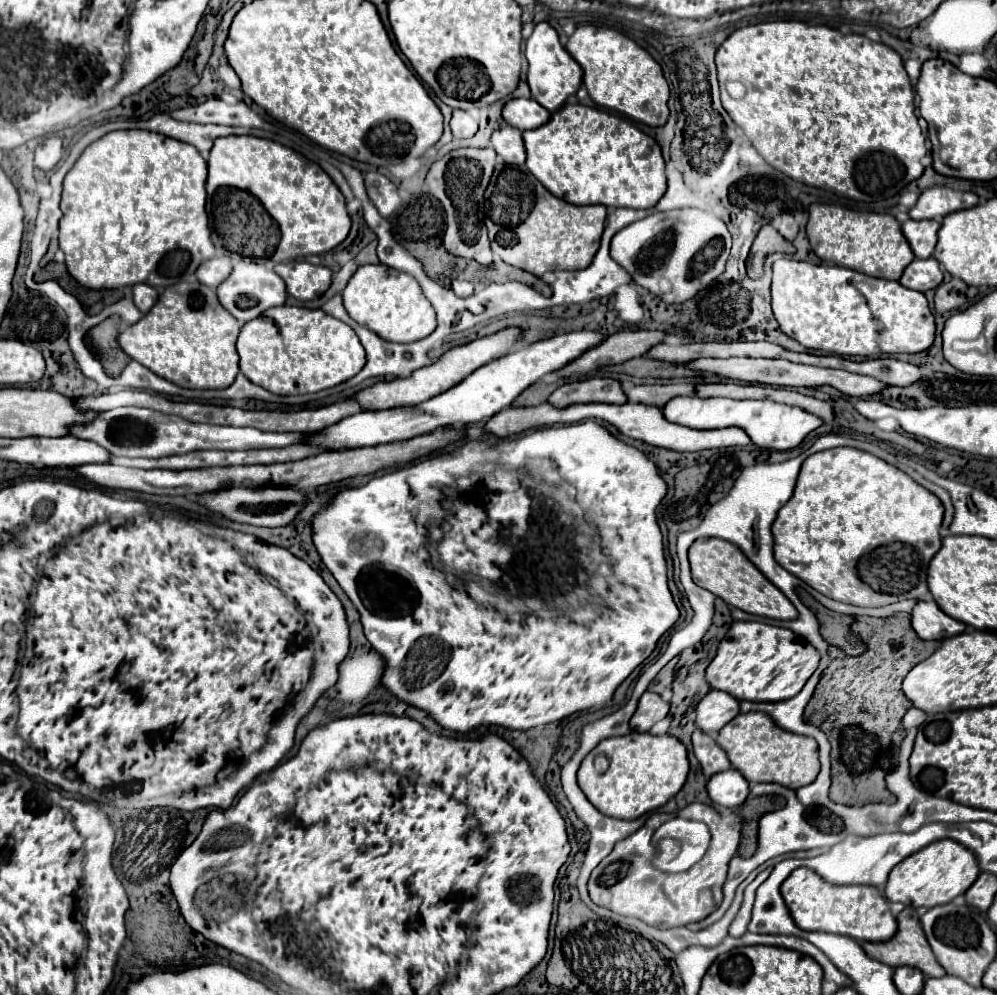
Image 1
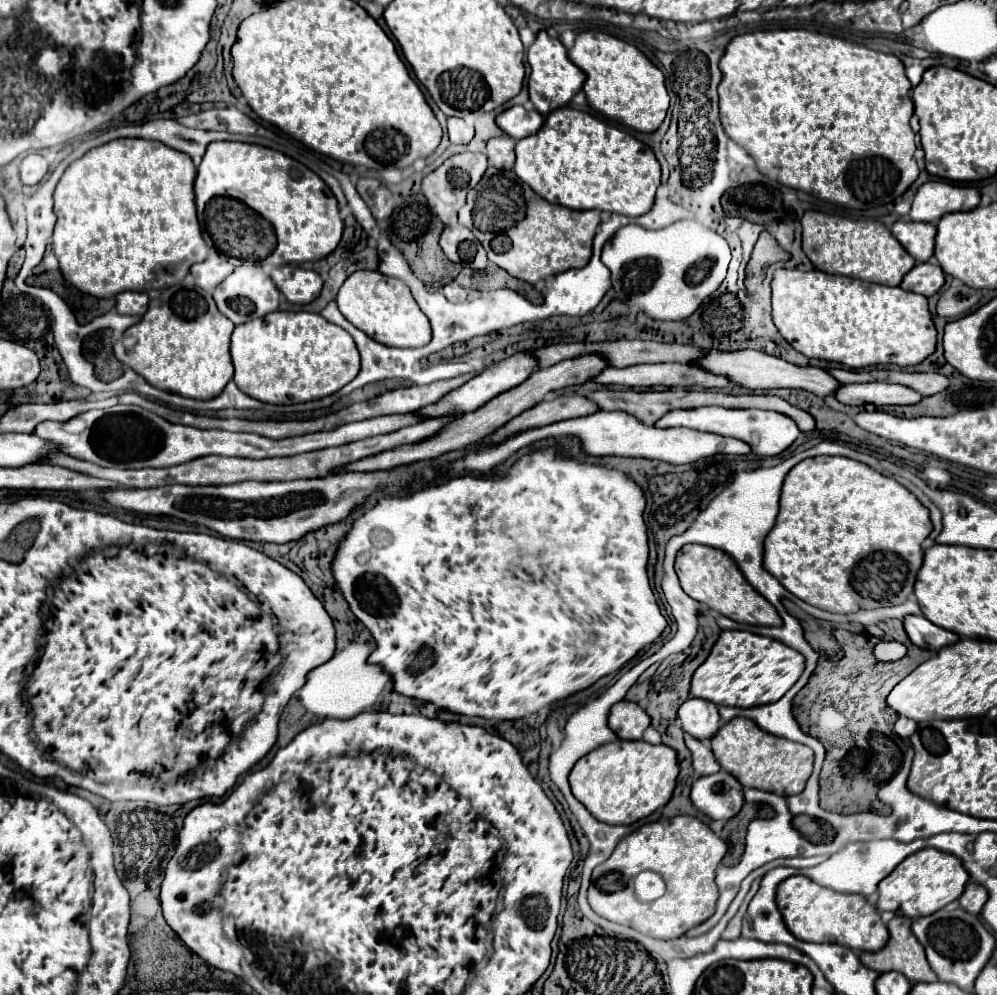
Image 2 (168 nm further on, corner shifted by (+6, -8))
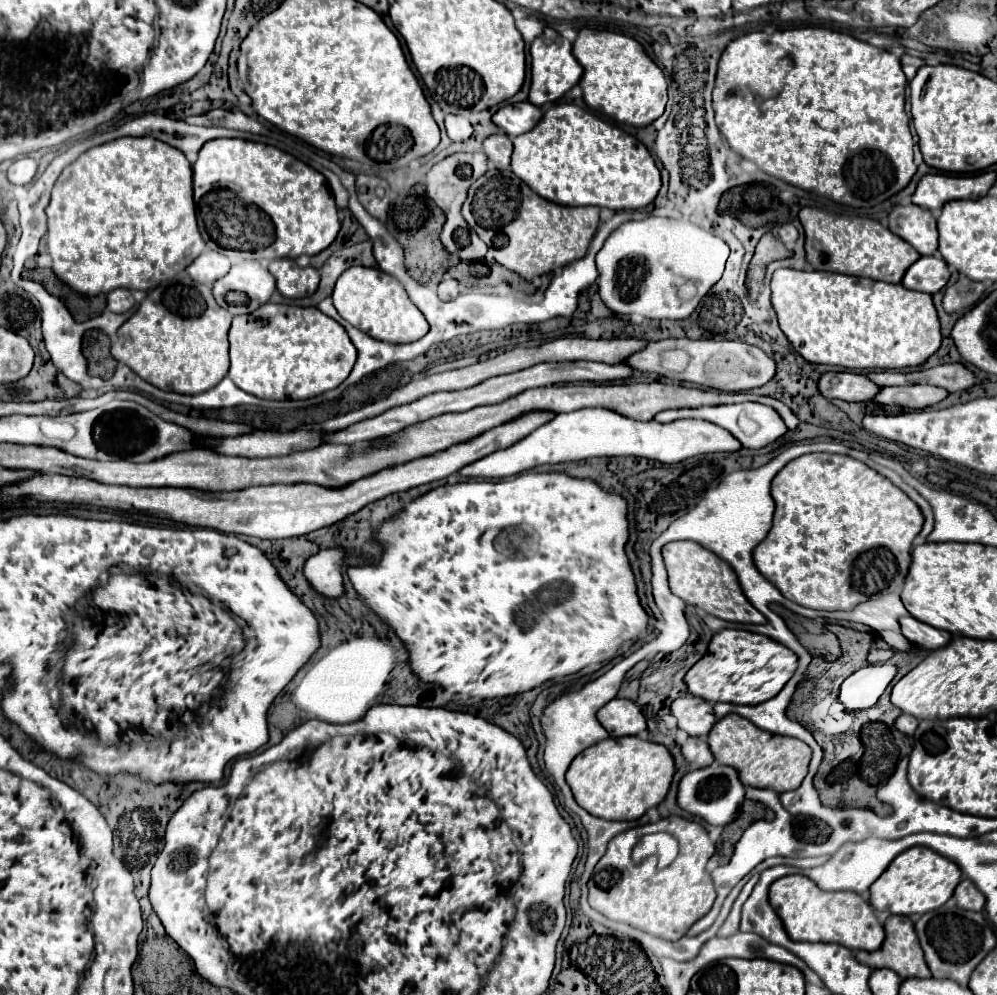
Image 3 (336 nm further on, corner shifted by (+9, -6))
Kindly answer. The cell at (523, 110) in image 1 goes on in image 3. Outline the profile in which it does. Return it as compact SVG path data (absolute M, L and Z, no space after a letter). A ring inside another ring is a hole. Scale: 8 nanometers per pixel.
M523 101L523 103L513 103L513 105L505 105L501 107L495 115L493 115L493 123L503 129L509 137L517 137L529 129L533 129L539 119L543 117L543 109Z

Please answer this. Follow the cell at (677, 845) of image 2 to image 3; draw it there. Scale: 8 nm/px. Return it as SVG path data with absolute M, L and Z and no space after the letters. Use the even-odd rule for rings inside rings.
M669 815L657 823L623 831L611 839L607 853L595 865L593 877L589 879L589 905L611 921L621 921L649 935L677 941L713 907L715 889L711 883L711 875L705 869L713 853L715 845L709 839L707 831L699 823L677 815ZM655 831L671 833L675 839L679 839L681 845L677 859L663 871L657 871L655 855L647 857L641 863L631 861L631 849L639 841L639 837Z

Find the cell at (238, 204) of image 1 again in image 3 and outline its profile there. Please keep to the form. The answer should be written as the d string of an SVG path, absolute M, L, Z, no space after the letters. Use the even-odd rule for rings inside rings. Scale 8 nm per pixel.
M213 139L213 141L207 141L201 151L199 151L199 159L195 161L193 165L193 200L197 209L199 209L199 215L211 235L213 241L217 241L217 245L225 247L225 249L237 249L237 251L257 251L257 249L267 249L273 245L275 253L277 253L277 259L279 257L289 257L289 259L297 259L299 255L317 255L321 253L323 249L327 249L337 233L339 233L339 217L337 217L337 205L335 205L335 199L327 187L327 181L325 177L315 171L313 167L305 165L303 161L295 159L293 155L273 147L273 145L265 145L265 143L255 143L255 141L245 141L245 139Z

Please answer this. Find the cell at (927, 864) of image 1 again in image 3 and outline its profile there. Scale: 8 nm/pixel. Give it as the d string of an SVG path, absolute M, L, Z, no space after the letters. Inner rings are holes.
M913 847L897 855L883 875L871 885L871 905L877 911L891 911L895 915L923 915L949 901L957 883L961 881L959 867L927 847Z

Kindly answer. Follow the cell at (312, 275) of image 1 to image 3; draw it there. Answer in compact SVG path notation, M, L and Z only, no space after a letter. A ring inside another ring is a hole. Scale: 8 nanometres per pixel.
M273 259L269 271L277 279L277 289L283 297L309 297L319 285L319 271L313 267L299 267L293 259Z

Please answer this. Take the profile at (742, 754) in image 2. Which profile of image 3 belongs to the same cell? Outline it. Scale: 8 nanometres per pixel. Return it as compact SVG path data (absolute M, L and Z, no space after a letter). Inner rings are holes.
M735 713L719 719L713 725L707 741L715 755L715 761L721 765L735 767L739 771L741 783L745 783L745 787L773 789L777 793L797 789L801 785L801 781L805 779L807 767L811 761L811 749L807 743L797 741L793 737L767 733Z

